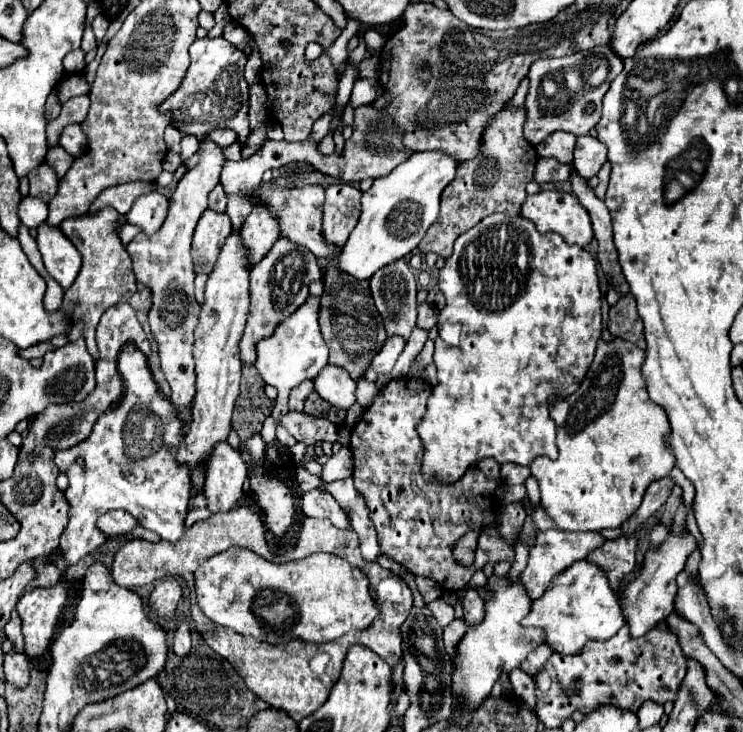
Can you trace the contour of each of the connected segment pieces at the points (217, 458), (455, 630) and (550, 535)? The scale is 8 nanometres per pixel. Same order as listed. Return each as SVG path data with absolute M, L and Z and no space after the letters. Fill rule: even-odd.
M217 442L205 474L203 494L207 498L207 508L213 514L231 510L243 494L245 476L247 464L243 462L241 452L227 442Z
M455 618L443 630L443 642L445 642L445 650L449 652L449 656L453 656L453 646L457 646L457 638L461 638L461 634L465 634L465 620L463 618Z
M559 530L541 532L537 536L537 544L531 546L529 564L527 564L525 572L521 572L521 580L525 582L525 588L529 590L529 596L533 600L539 598L545 592L545 588L551 584L555 574L563 572L573 562L587 558L587 554L601 548L605 542L607 542L607 538L603 538L599 532L581 532L581 534L565 534L565 532L559 532Z

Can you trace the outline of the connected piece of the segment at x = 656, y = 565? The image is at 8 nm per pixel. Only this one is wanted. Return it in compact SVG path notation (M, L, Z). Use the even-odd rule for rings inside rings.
M685 534L683 538L669 536L659 550L649 550L645 556L645 566L641 570L641 576L637 576L625 590L623 606L623 618L629 622L631 634L641 636L647 630L651 630L657 622L665 620L673 612L673 598L677 594L675 576L685 568L687 556L697 548L697 542L691 534Z

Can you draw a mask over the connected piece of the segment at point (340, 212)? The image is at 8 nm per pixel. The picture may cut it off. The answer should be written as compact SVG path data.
M333 184L325 190L323 236L327 242L343 246L355 228L361 212L361 190L353 184Z

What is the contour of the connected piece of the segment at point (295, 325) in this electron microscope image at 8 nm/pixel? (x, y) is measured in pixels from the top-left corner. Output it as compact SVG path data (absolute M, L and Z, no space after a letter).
M307 298L307 302L301 304L301 308L297 308L289 318L285 318L271 336L261 338L257 342L257 360L255 360L255 368L259 372L259 376L263 378L265 384L273 386L279 390L279 396L275 400L275 408L273 408L273 418L277 422L277 430L279 434L285 432L285 428L281 426L281 418L289 412L289 392L291 388L295 388L297 384L301 384L307 378L315 378L325 366L327 366L327 346L325 340L319 334L319 326L317 326L317 310L319 310L319 298Z

